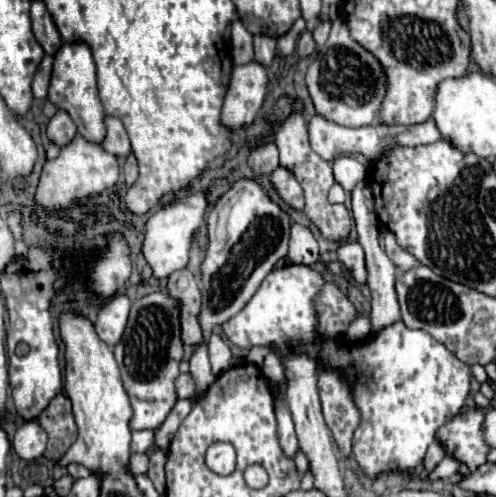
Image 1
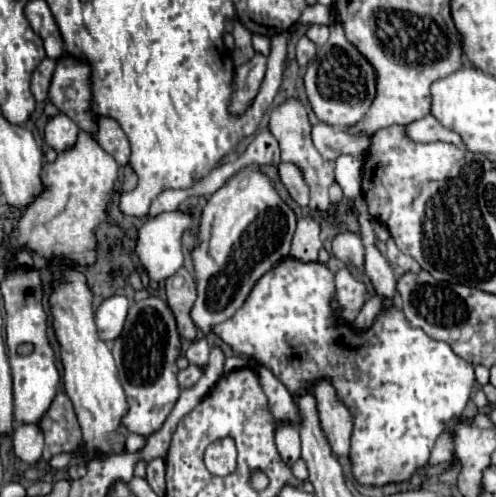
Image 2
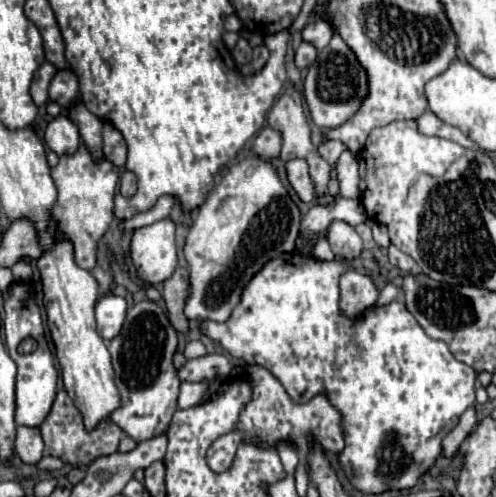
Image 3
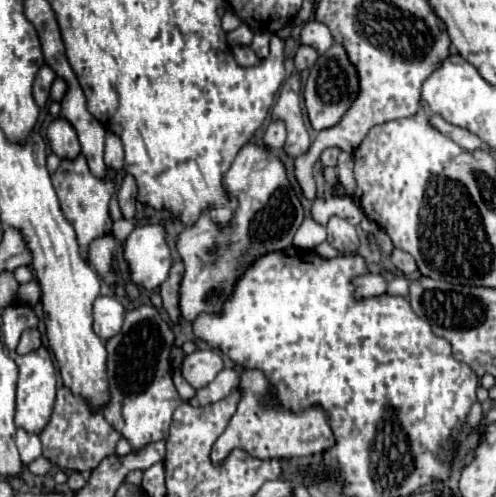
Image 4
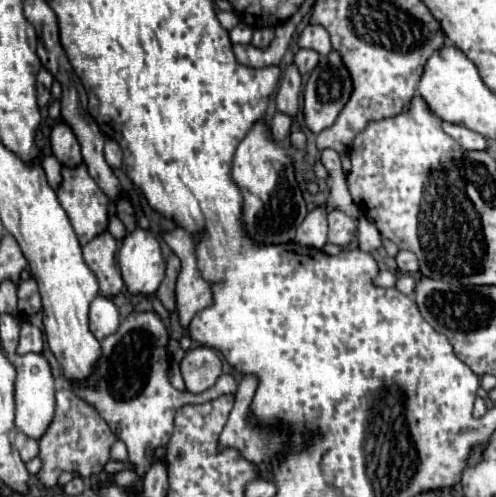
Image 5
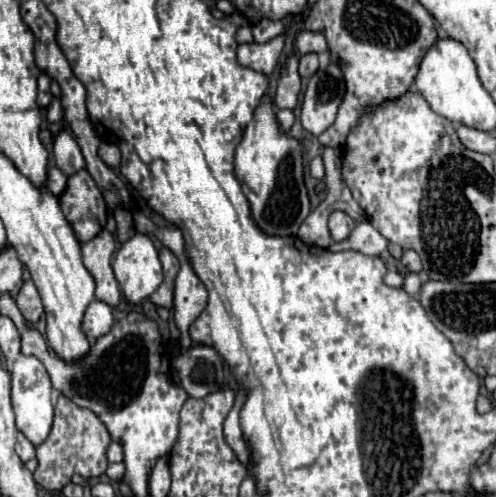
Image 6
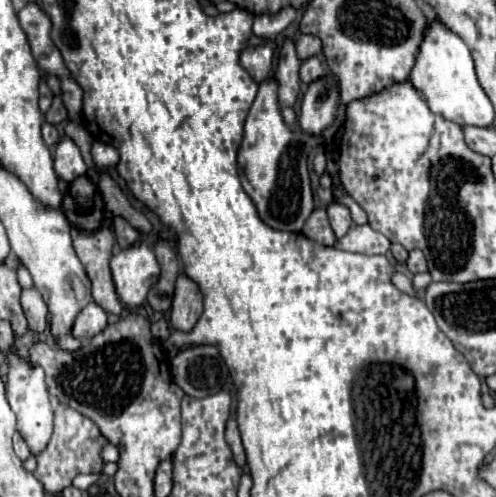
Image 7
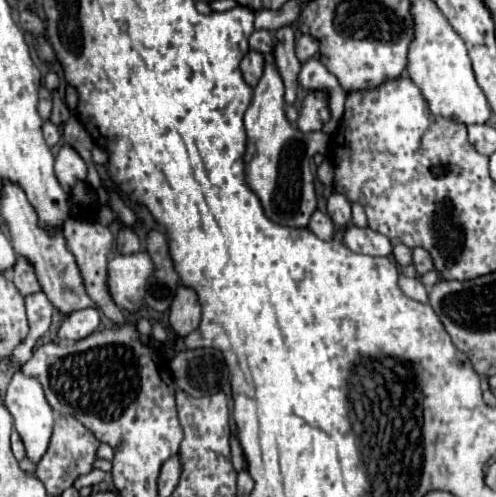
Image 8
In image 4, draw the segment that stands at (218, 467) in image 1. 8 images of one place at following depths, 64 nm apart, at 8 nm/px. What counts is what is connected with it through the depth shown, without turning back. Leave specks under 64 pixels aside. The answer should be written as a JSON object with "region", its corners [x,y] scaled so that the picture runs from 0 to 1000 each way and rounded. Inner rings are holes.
{"region":[[[492,744],[480,785],[484,785],[480,821],[448,877],[435,885],[423,913],[431,934],[448,930],[452,918],[460,918],[460,909],[468,909],[472,901],[488,901],[492,909],[520,926],[585,926],[645,913],[649,905],[673,893],[673,877],[669,865],[661,861],[657,833],[645,821],[621,821],[605,833],[593,833],[565,817],[528,817],[524,809],[540,789],[540,765],[524,744]]]}

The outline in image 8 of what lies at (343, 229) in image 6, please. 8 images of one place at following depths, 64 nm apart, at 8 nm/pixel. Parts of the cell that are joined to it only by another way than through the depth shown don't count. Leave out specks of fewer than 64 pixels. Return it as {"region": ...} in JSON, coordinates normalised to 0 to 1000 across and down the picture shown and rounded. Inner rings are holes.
{"region":[[[669,386],[661,394],[661,431],[669,439],[669,447],[677,455],[702,455],[706,439],[710,439],[710,423],[706,423],[706,402],[694,390]]]}

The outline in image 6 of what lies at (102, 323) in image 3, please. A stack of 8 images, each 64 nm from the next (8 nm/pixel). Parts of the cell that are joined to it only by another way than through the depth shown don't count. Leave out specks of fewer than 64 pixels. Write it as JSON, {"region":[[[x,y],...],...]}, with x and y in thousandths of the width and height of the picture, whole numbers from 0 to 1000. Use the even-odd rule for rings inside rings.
{"region":[[[185,604],[165,640],[165,668],[173,672],[177,684],[190,688],[194,680],[222,664],[226,648],[230,648],[226,620],[202,604]]]}

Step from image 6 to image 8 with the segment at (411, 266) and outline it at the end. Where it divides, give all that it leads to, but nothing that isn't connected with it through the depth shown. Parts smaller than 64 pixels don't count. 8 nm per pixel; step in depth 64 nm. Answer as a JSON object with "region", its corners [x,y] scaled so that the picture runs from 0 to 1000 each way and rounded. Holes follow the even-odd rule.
{"region":[[[835,503],[835,539],[847,547],[847,551],[859,551],[867,543],[875,543],[875,527],[871,527],[871,515],[863,503]]]}

